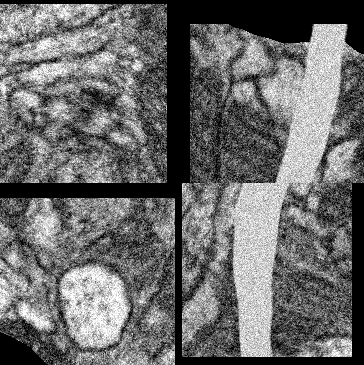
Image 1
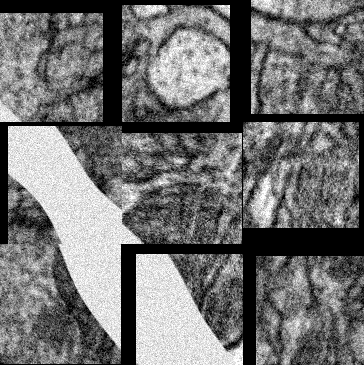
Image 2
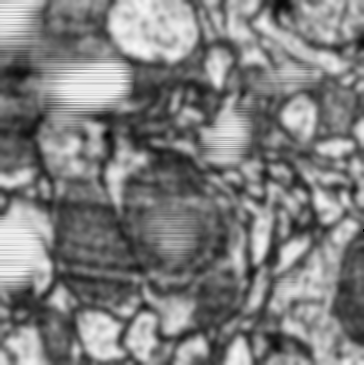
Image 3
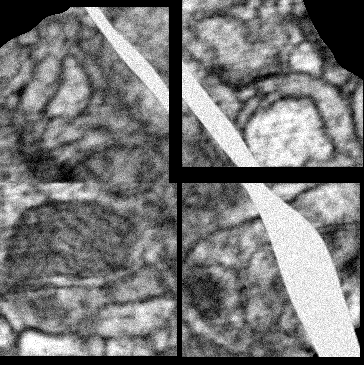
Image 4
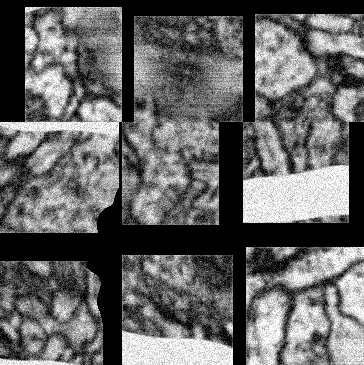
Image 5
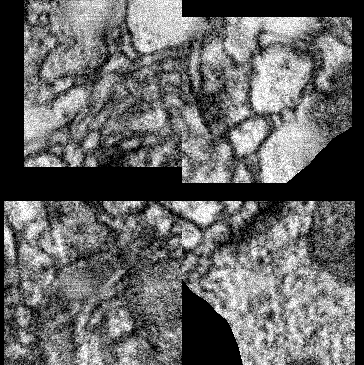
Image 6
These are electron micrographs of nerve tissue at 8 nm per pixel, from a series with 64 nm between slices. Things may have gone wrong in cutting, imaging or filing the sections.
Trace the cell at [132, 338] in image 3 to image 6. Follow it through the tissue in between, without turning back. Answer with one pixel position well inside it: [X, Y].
[247, 140]

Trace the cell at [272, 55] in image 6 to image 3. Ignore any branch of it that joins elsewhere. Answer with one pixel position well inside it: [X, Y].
[101, 335]

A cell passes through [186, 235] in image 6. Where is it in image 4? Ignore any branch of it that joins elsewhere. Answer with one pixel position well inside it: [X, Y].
[37, 92]

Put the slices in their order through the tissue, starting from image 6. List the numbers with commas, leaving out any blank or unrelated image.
6, 4, 2, 5, 1, 3

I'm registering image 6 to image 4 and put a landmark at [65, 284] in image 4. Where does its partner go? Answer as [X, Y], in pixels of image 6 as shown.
[199, 52]

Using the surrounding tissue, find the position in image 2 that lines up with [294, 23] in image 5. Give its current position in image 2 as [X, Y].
[178, 19]

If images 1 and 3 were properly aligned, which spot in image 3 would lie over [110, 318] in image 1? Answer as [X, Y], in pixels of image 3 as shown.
[127, 21]

